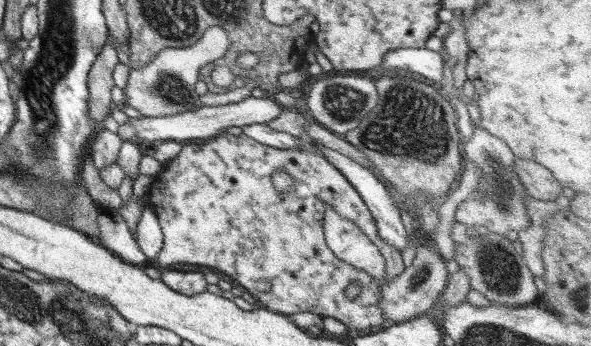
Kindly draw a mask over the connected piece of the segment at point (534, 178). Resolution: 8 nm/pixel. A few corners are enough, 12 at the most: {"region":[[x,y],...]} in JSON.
{"region":[[518,160],[518,172],[529,196],[556,200],[566,192],[532,160]]}

